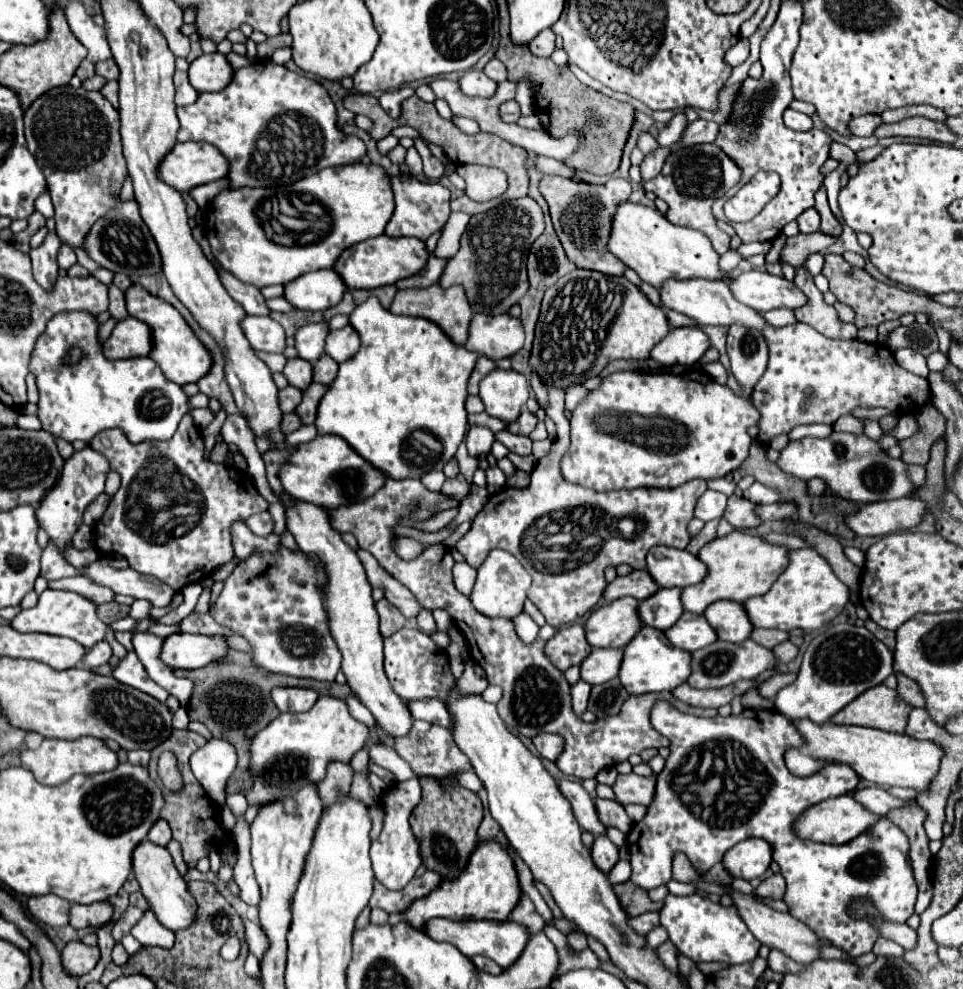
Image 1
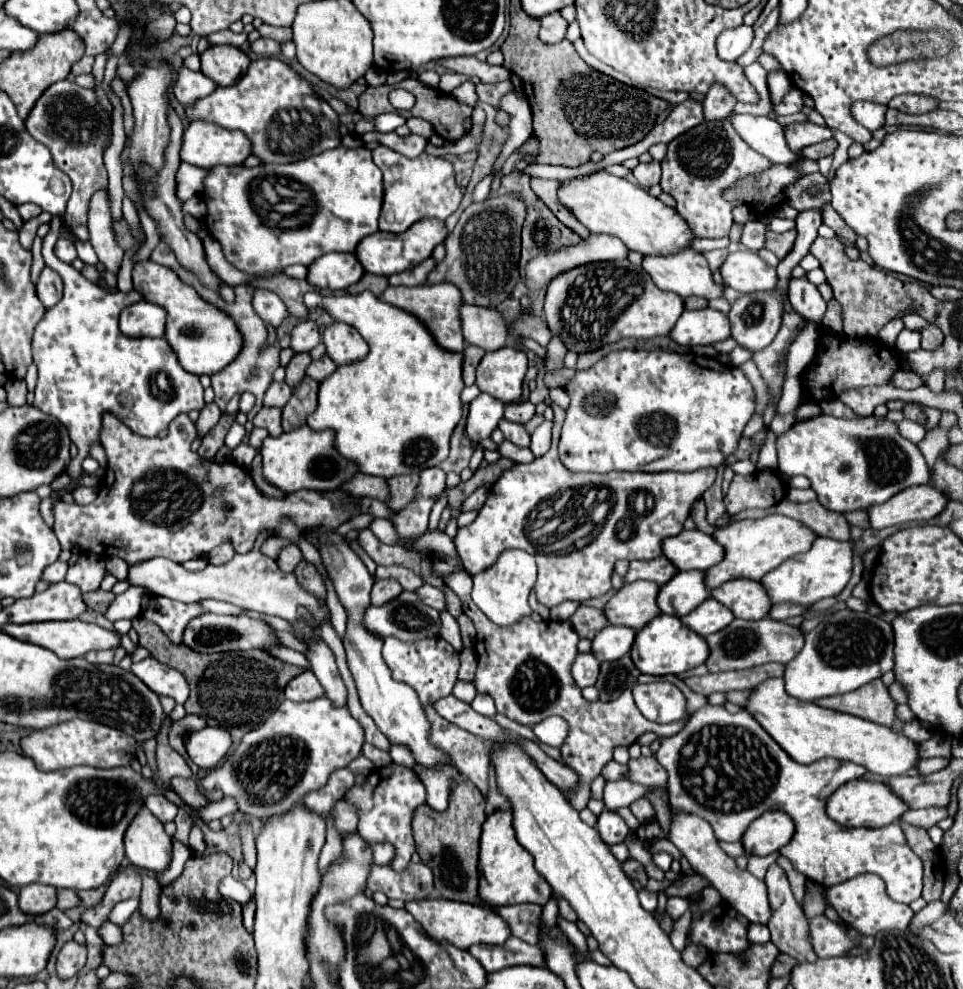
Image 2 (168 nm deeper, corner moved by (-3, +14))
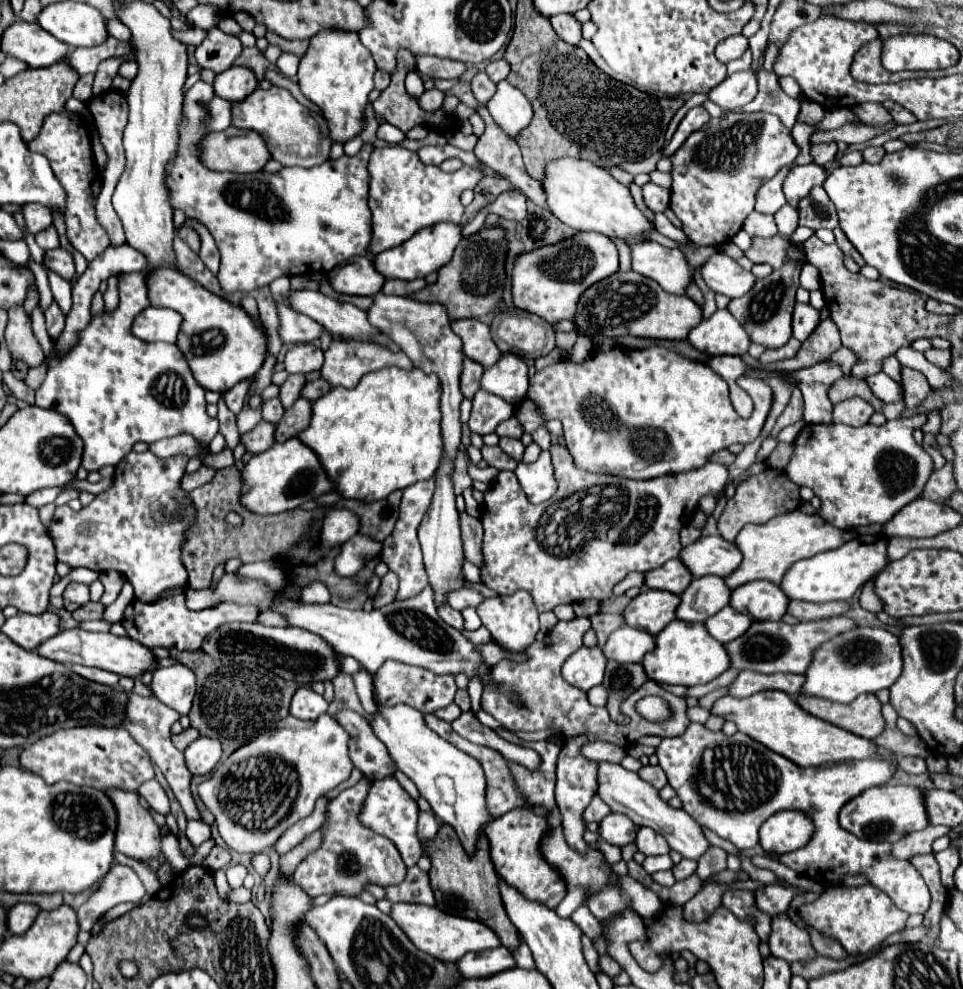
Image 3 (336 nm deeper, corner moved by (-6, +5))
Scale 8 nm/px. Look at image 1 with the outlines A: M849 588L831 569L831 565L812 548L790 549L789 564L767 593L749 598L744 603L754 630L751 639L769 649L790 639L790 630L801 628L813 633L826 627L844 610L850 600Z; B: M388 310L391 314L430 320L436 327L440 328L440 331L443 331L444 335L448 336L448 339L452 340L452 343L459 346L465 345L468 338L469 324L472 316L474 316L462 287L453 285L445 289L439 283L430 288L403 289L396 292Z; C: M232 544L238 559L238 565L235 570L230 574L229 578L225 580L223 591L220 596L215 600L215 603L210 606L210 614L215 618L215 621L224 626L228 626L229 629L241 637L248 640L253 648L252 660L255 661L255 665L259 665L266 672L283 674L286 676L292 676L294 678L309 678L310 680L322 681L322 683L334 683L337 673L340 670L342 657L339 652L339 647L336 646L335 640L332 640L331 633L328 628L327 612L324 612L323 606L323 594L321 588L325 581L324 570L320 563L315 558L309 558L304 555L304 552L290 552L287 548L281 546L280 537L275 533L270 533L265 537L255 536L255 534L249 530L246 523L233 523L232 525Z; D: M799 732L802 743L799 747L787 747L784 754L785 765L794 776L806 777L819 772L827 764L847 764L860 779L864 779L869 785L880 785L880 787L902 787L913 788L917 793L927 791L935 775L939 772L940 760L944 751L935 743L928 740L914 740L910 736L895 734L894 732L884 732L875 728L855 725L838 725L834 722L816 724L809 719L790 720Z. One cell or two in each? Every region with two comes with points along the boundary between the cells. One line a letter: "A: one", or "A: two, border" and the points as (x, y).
A: two, border (754, 628), (775, 627), (785, 629), (788, 632)
B: one
C: two, border (281, 546), (277, 553), (268, 551), (254, 552), (238, 562)
D: one

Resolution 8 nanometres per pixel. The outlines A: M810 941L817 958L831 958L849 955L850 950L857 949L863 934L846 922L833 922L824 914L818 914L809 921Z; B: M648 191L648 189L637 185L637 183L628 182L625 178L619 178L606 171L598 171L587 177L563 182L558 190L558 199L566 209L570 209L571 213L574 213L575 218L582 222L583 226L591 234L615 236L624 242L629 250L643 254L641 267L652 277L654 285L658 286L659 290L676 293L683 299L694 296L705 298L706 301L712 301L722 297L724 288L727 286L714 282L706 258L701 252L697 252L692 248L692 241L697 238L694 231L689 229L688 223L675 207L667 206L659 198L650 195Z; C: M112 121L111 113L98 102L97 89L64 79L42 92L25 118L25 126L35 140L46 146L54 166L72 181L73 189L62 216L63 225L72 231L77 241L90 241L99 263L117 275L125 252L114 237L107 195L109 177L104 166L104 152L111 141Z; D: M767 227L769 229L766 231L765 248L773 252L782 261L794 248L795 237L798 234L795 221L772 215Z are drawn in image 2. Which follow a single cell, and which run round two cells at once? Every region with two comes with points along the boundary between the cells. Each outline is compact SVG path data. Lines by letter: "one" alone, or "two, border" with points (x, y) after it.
A: one
B: two, border (691, 248), (684, 248), (669, 254), (644, 255)
C: two, border (106, 192), (104, 190), (97, 190), (90, 199), (86, 219), (89, 240)
D: two, border (794, 227), (792, 226), (783, 232), (769, 230)

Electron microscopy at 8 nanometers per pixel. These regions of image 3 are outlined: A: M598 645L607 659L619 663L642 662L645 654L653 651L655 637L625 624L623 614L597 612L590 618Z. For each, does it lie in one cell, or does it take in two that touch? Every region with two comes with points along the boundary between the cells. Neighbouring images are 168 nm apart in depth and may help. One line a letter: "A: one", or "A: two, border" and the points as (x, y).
A: two, border (624, 624), (619, 626), (607, 638), (602, 648)

